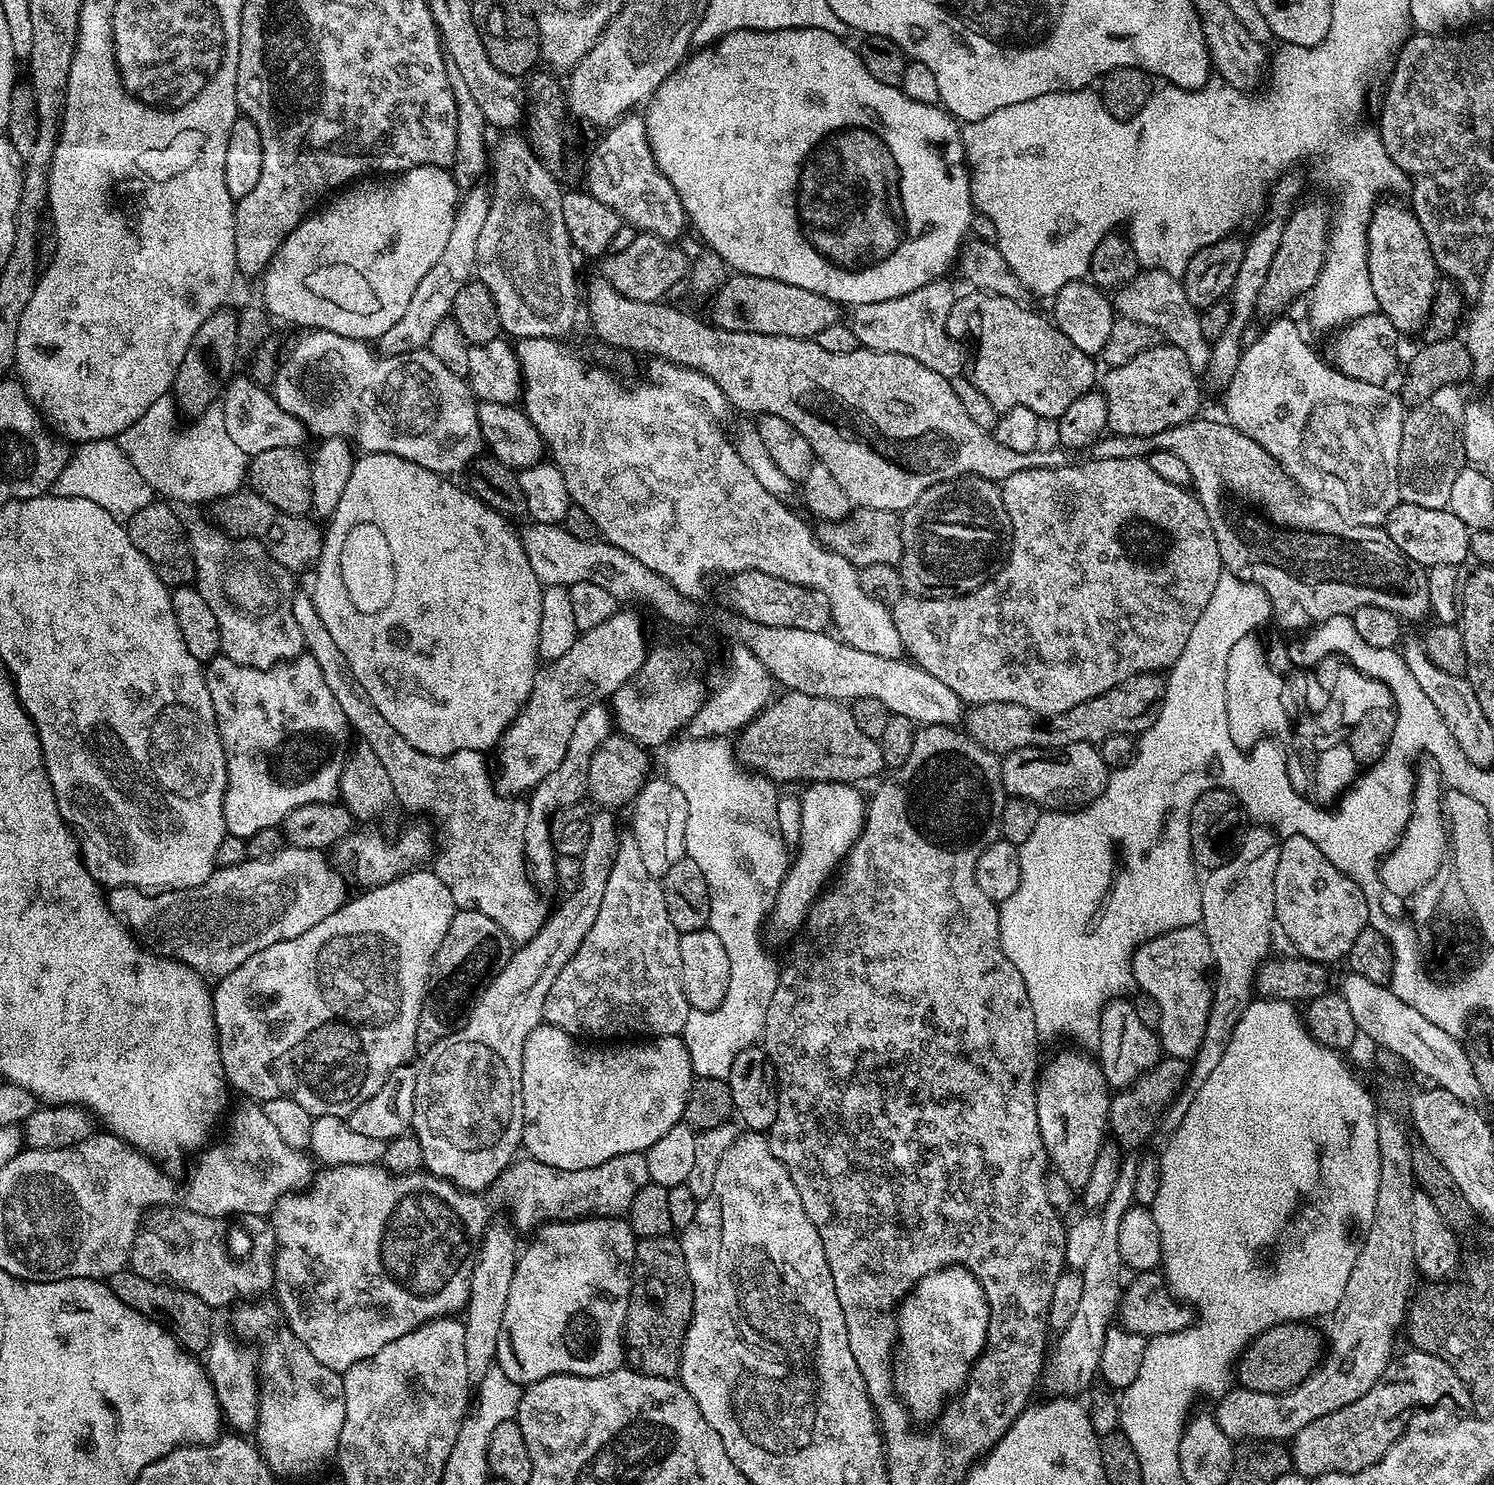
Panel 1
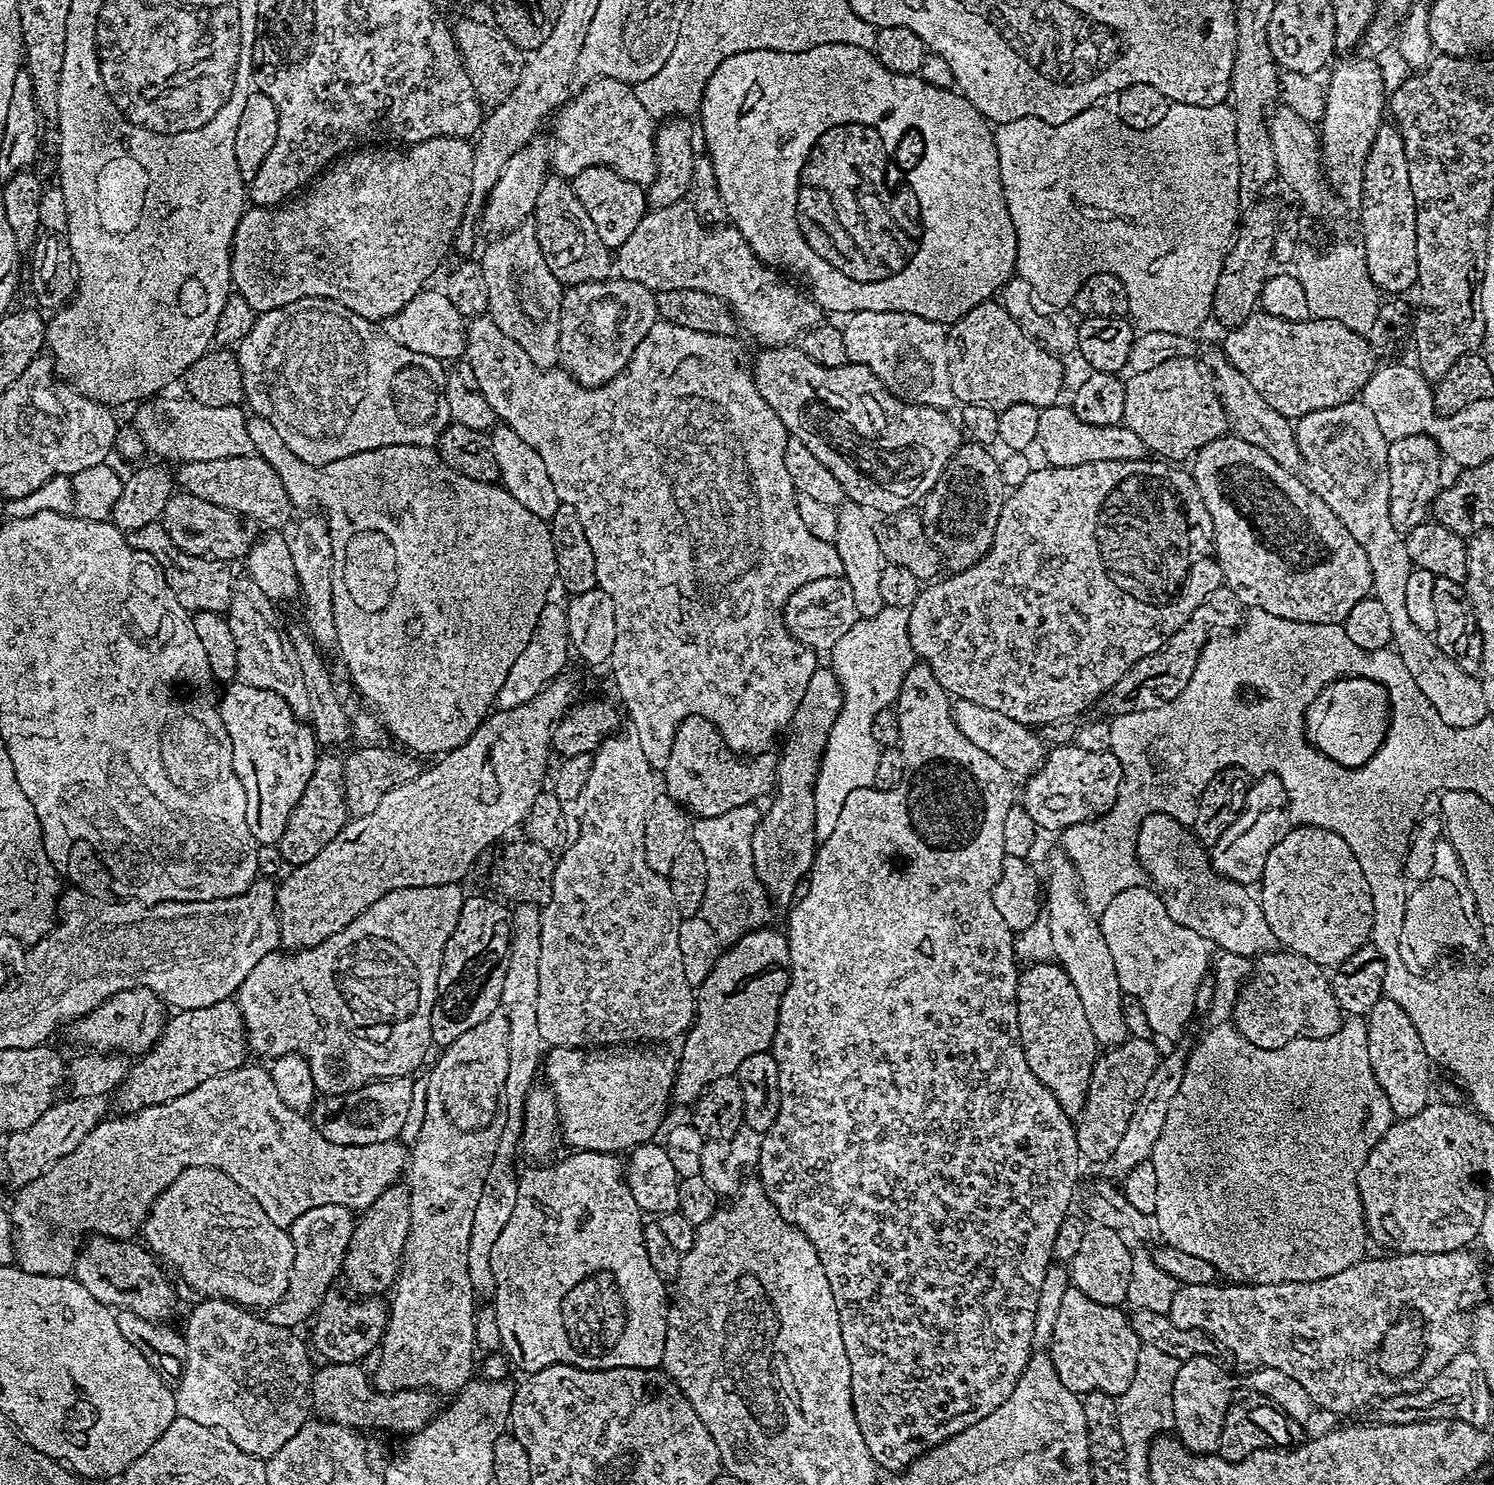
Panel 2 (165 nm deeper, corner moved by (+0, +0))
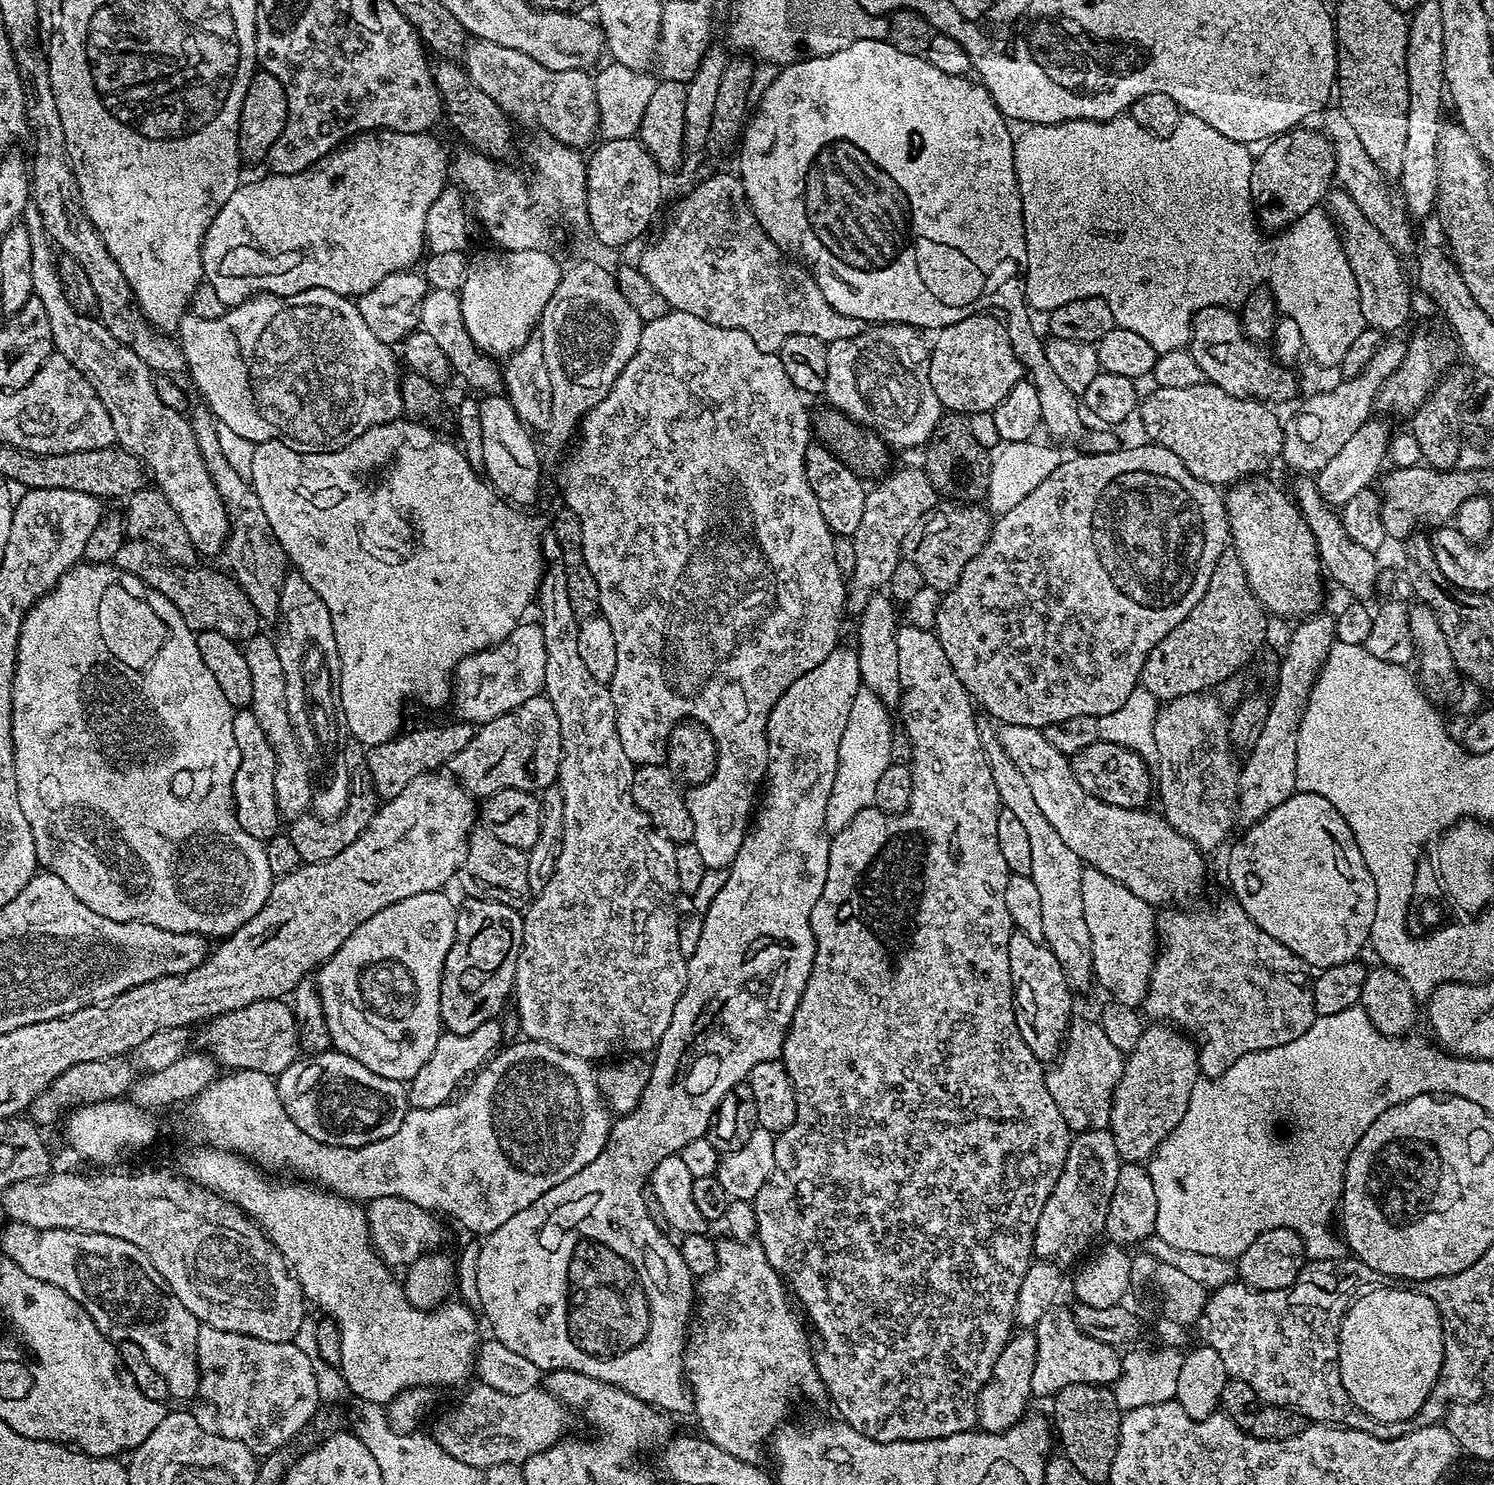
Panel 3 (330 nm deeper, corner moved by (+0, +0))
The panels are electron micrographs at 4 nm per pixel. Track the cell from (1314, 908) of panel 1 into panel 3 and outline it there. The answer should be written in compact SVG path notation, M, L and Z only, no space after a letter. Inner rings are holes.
M1297 790L1282 806L1274 806L1270 814L1245 832L1248 833L1228 852L1228 884L1242 910L1246 910L1270 938L1282 942L1286 950L1313 969L1323 970L1357 959L1368 944L1370 926L1374 926L1378 890L1370 870L1366 870L1366 858L1362 858L1362 850L1358 850L1354 834L1350 826L1346 826L1346 818L1342 818L1322 794Z

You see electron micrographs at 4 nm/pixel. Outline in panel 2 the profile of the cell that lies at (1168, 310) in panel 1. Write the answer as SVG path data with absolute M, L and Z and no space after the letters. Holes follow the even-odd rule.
M1216 354L1216 357L1210 360L1210 367L1216 393L1224 407L1224 413L1228 416L1229 429L1238 438L1250 442L1250 446L1258 446L1258 450L1266 450L1266 454L1270 454L1270 458L1274 458L1278 466L1299 469L1302 461L1293 421L1287 416L1278 414L1274 406L1269 406L1266 398L1262 398L1262 394L1258 394L1258 390L1254 390L1254 386L1242 374L1238 374L1238 370L1234 370L1234 366L1229 360L1224 359L1223 355Z

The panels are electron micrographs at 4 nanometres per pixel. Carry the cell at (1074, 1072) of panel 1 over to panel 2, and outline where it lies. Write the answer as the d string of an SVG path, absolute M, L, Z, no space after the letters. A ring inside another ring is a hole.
M1032 962L1028 968L1016 977L1016 1013L1018 1014L1018 1034L1020 1045L1026 1054L1026 1066L1050 1090L1066 1115L1076 1118L1088 1101L1090 1090L1090 1074L1098 1055L1098 1045L1094 1034L1090 1031L1090 1022L1086 1019L1086 1010L1082 1010L1082 1002L1078 999L1078 986L1070 982L1066 970L1055 962Z

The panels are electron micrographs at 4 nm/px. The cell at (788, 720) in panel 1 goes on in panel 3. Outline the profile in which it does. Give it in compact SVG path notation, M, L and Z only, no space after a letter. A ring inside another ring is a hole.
M695 722L676 725L668 739L668 755L663 764L641 764L632 774L632 797L637 808L642 809L649 825L666 838L678 844L689 843L694 834L684 786L705 784L716 773L716 741L707 728Z

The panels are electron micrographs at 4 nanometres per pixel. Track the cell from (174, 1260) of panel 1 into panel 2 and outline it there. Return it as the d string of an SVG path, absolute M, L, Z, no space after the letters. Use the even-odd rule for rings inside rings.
M314 1206L314 1210L306 1210L306 1214L302 1214L299 1223L304 1227L304 1244L303 1240L297 1243L288 1289L284 1297L266 1312L267 1319L274 1326L296 1330L300 1328L299 1324L307 1325L313 1319L321 1302L329 1295L331 1288L328 1287L341 1275L344 1255L350 1246L356 1222L353 1209L346 1206Z

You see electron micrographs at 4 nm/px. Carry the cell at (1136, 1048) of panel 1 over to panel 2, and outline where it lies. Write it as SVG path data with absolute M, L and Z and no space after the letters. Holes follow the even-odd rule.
M1056 850L1049 858L1048 877L1043 877L1042 884L1042 904L1046 916L1048 912L1046 923L1055 963L1064 968L1070 982L1078 986L1078 999L1082 1002L1082 1010L1086 1010L1086 1019L1090 1022L1090 1031L1097 1045L1107 1050L1124 1043L1129 1035L1122 1019L1124 993L1114 970L1114 958L1110 958L1110 946L1106 946L1100 925L1083 900L1075 869L1063 851Z

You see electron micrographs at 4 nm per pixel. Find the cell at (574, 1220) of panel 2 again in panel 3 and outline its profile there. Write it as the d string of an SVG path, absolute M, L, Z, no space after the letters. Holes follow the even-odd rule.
M840 644L813 668L812 665L805 667L804 673L794 682L790 682L785 692L780 693L768 715L768 775L766 787L762 792L764 805L755 809L748 832L742 838L742 846L738 846L738 854L732 867L727 869L722 890L714 894L714 902L710 902L708 909L702 913L702 935L694 954L687 957L688 981L682 998L678 998L678 1006L674 1006L674 1018L670 1018L666 1034L662 1034L660 1043L654 1049L650 1060L650 1078L646 1090L642 1090L638 1106L634 1106L632 1112L623 1113L613 1123L608 1135L608 1145L602 1150L602 1154L598 1154L598 1158L594 1158L594 1162L590 1162L590 1166L582 1166L578 1174L566 1178L566 1182L558 1182L558 1186L554 1186L554 1190L546 1190L546 1194L542 1194L538 1202L530 1202L526 1210L518 1210L514 1218L502 1222L498 1230L483 1237L478 1254L478 1295L482 1297L479 1311L488 1319L494 1339L502 1342L502 1346L510 1346L510 1350L530 1358L530 1362L534 1362L534 1366L538 1366L541 1373L570 1370L586 1374L590 1378L598 1378L607 1384L617 1384L622 1390L634 1394L636 1398L646 1401L659 1411L669 1414L693 1411L692 1392L684 1379L684 1343L688 1340L688 1322L694 1311L696 1285L690 1266L686 1266L679 1247L673 1241L671 1244L664 1237L665 1229L654 1223L646 1214L643 1188L649 1183L654 1166L658 1166L662 1158L680 1153L686 1142L694 1142L707 1133L722 1098L734 1085L745 1083L750 1070L758 1066L758 1062L781 1059L784 1035L792 1025L794 1010L806 990L806 982L814 966L816 943L814 930L810 926L810 914L814 910L814 902L818 902L818 894L822 894L822 886L826 886L826 870L832 845L830 831L828 832L830 817L826 814L826 802L830 802L830 790L834 790L834 774L838 770L838 742L842 742L842 730L846 730L850 706L861 690L856 649Z

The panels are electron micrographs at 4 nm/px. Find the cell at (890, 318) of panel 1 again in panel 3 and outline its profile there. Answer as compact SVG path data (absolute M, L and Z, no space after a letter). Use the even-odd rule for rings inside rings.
M881 324L865 327L862 334L858 334L854 338L842 338L838 342L828 345L828 353L826 354L826 386L824 387L823 399L828 399L827 403L836 411L846 414L850 419L855 420L857 424L864 425L865 428L876 433L889 449L896 448L916 448L927 445L928 440L932 437L932 431L938 426L942 415L942 409L938 402L938 394L934 394L934 386L930 386L930 344L926 339L925 333L918 328L912 328L909 324Z

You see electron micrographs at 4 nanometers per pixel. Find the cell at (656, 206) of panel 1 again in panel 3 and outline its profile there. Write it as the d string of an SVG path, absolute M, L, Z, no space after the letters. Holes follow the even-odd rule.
M477 39L465 47L462 67L470 82L489 98L494 98L513 121L533 124L548 135L545 137L567 148L584 150L597 139L600 115L596 105L596 85L587 71L546 70L542 62L534 62L534 58L522 54L522 50L510 50L510 46Z

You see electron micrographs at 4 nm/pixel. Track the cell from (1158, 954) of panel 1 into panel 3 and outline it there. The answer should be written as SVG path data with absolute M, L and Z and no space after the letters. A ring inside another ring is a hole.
M1085 867L1082 874L1082 914L1090 930L1092 974L1113 1000L1136 1008L1143 1005L1158 951L1156 912L1153 905L1135 897L1124 885L1098 869Z

